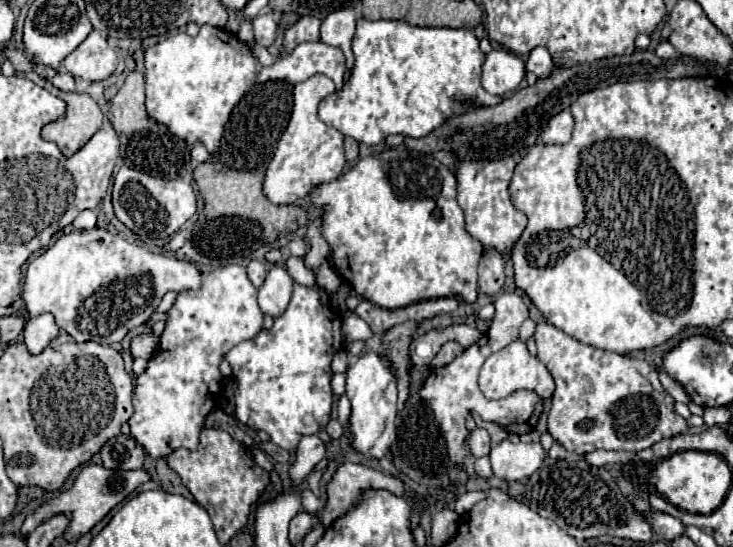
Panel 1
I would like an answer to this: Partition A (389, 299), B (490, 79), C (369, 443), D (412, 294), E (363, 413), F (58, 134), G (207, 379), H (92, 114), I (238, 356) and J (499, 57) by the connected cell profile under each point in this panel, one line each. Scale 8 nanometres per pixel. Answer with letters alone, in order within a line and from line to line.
A D
B J
C E
F H
G
I

